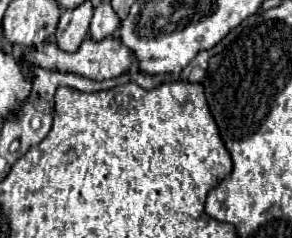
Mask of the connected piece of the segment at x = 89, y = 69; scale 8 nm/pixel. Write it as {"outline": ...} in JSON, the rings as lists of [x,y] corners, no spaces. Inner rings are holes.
{"outline":[[[110,36],[102,42],[94,42],[90,38],[86,38],[82,42],[82,46],[68,54],[64,50],[60,50],[54,42],[42,46],[42,48],[34,48],[32,52],[26,54],[26,60],[32,64],[32,66],[42,66],[42,68],[52,68],[52,70],[60,70],[60,72],[74,72],[74,74],[80,74],[80,76],[86,76],[86,78],[92,78],[92,80],[108,80],[108,78],[116,78],[120,74],[124,74],[134,62],[134,52],[128,48],[128,46],[122,46],[122,42],[118,42],[116,36]]]}

